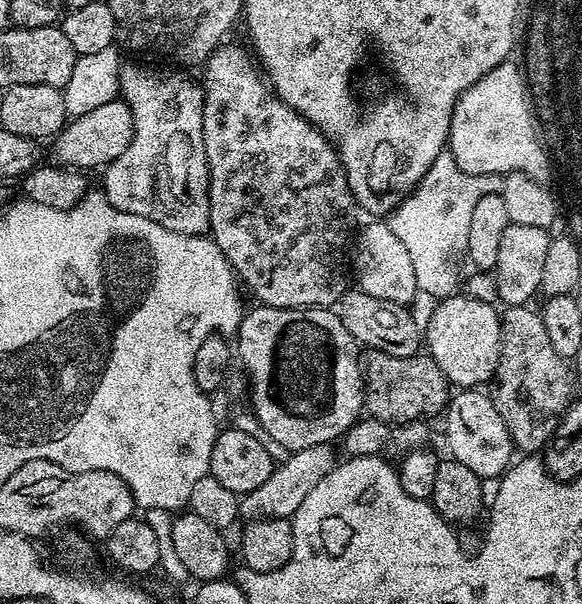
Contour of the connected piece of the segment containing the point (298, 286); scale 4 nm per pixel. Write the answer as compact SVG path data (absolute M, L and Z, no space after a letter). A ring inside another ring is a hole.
M219 45L210 52L204 64L206 72L202 75L203 80L201 79L204 84L204 102L202 104L204 149L208 153L208 165L210 166L209 234L212 236L214 244L222 251L222 256L225 257L227 263L237 273L241 282L243 279L250 286L251 291L258 298L259 304L267 307L333 308L348 289L346 266L349 268L352 263L352 235L350 239L350 230L354 227L354 211L356 212L354 195L350 192L350 186L346 180L346 171L342 168L342 160L338 158L337 150L331 146L326 136L313 123L307 123L288 104L268 94L267 84L260 78L255 64L253 62L250 64L246 60L240 48L226 46Z

